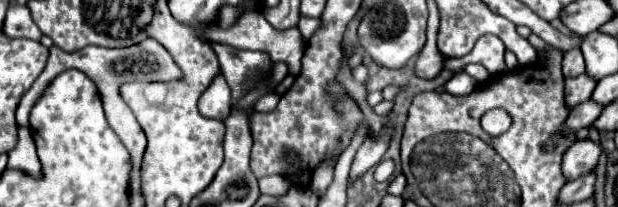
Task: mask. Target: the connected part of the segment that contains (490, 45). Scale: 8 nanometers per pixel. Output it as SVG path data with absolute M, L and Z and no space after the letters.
M487 34L487 36L481 36L475 44L475 48L463 56L463 58L457 58L457 60L449 60L447 62L447 68L451 70L459 70L463 68L465 64L469 62L477 62L477 64L483 64L487 70L491 72L497 72L497 74L503 74L507 72L507 66L505 66L505 60L503 60L503 44L497 36L493 34Z

